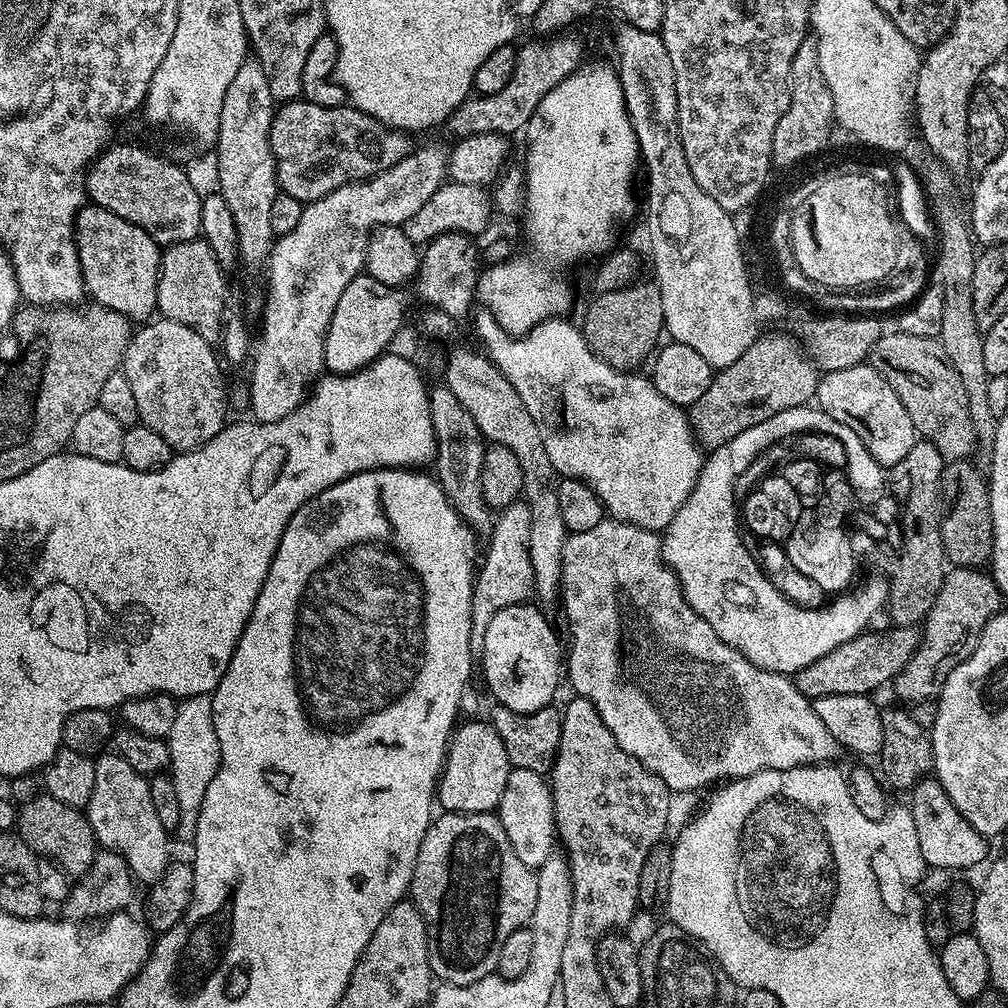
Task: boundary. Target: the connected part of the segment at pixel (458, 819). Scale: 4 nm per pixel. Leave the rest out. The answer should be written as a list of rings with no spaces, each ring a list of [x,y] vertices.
[[[444,812],[437,815],[422,838],[412,875],[411,899],[426,922],[428,957],[432,975],[446,984],[478,982],[496,971],[502,942],[531,921],[538,902],[538,882],[533,869],[522,866],[502,830],[499,815],[490,812]]]

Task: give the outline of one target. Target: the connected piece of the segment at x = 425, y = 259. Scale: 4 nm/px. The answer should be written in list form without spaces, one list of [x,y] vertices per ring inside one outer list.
[[[444,232],[435,240],[431,241],[423,249],[419,270],[414,277],[417,296],[426,304],[429,309],[444,312],[451,317],[453,321],[460,322],[460,319],[467,316],[471,304],[474,304],[476,286],[479,280],[480,266],[477,262],[472,262],[472,244],[467,235],[463,232]]]

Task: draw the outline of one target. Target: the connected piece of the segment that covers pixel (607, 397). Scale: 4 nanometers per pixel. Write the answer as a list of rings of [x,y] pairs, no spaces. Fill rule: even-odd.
[[[480,310],[476,316],[476,336],[480,339],[479,347],[484,355],[494,362],[494,366],[498,366],[498,370],[508,379],[510,386],[514,386],[514,390],[518,390],[518,398],[522,398],[526,410],[530,410],[530,418],[534,418],[534,422],[538,426],[538,434],[542,434],[542,446],[546,446],[546,454],[550,457],[550,466],[554,466],[554,470],[561,477],[589,484],[594,490],[594,494],[598,494],[598,498],[604,504],[605,513],[611,519],[625,520],[634,526],[642,526],[655,533],[667,528],[668,523],[674,518],[674,514],[678,514],[682,502],[686,502],[686,498],[694,490],[696,479],[706,459],[696,435],[692,433],[692,424],[688,420],[687,411],[681,405],[662,398],[662,394],[658,394],[658,390],[652,385],[652,381],[647,375],[636,376],[640,374],[632,370],[610,366],[605,360],[594,355],[584,340],[583,331],[577,325],[575,328],[568,318],[544,320],[541,324],[535,324],[523,336],[511,336],[509,332],[502,330],[502,326],[498,326],[498,322],[490,313]]]

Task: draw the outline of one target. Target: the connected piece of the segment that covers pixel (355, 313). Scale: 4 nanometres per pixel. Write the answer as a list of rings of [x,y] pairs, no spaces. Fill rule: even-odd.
[[[367,274],[351,280],[338,300],[324,338],[324,364],[329,373],[351,375],[389,349],[394,334],[405,323],[404,300],[400,294]]]

